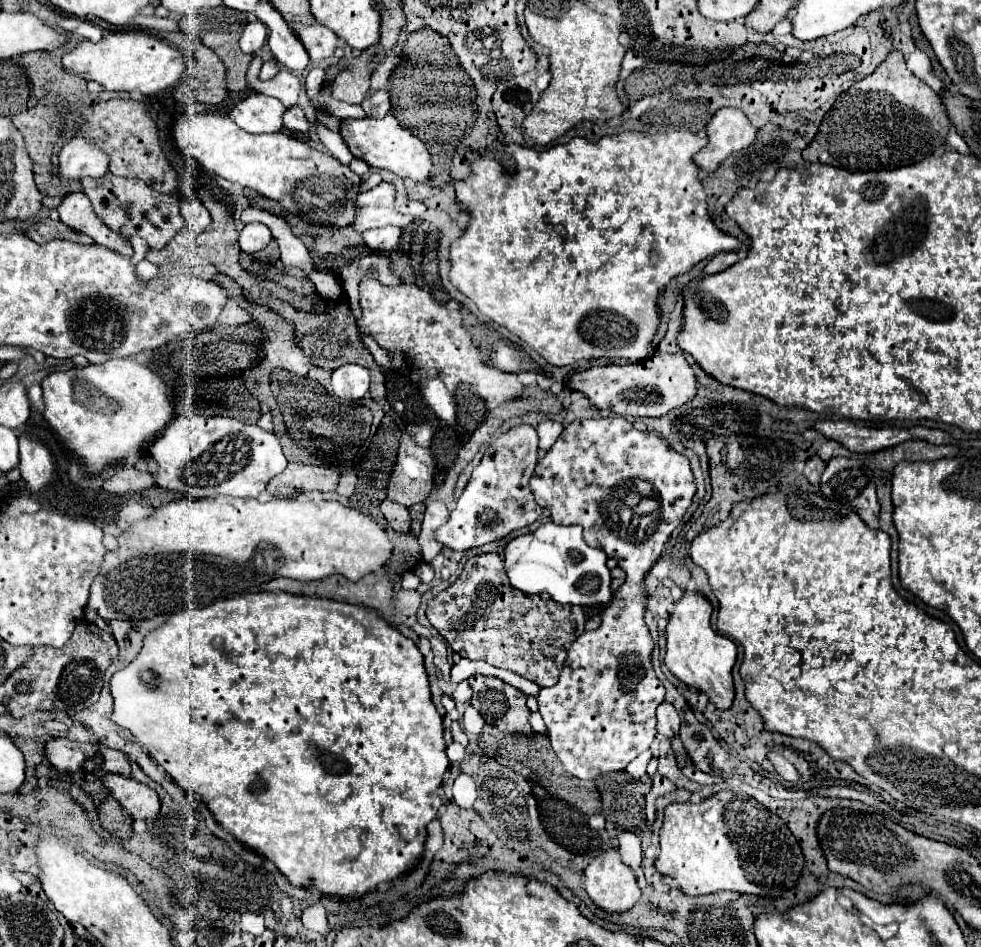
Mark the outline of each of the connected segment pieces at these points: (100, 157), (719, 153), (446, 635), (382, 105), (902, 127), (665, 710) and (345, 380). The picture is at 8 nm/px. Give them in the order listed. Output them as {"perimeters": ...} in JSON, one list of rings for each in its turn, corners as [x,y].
{"perimeters":[[[[76,134],[60,152],[60,178],[80,180],[84,176],[100,178],[108,172],[108,154],[84,134]]],[[[720,108],[706,126],[708,146],[694,156],[694,162],[706,172],[714,172],[732,152],[752,146],[756,132],[740,108]]],[[[478,554],[464,564],[458,580],[448,586],[444,592],[436,594],[426,608],[426,616],[430,624],[440,632],[446,644],[468,660],[484,660],[496,668],[504,668],[516,672],[538,686],[554,686],[562,664],[566,660],[566,652],[570,644],[584,632],[584,608],[582,606],[558,606],[558,602],[550,602],[548,598],[526,598],[526,594],[518,594],[518,590],[510,590],[510,582],[506,582],[506,568],[502,566],[500,554]]],[[[378,90],[362,102],[362,108],[370,118],[384,118],[390,112],[390,92]]],[[[892,52],[874,74],[836,100],[802,158],[850,172],[888,170],[926,158],[946,142],[948,130],[950,120],[940,96],[906,68],[902,52]]],[[[662,702],[656,710],[656,718],[658,718],[658,732],[664,734],[666,738],[672,738],[678,734],[680,728],[680,718],[674,710],[674,706],[670,702]]],[[[346,364],[334,370],[332,374],[332,390],[336,396],[356,400],[368,392],[370,386],[370,370],[358,364]]]]}

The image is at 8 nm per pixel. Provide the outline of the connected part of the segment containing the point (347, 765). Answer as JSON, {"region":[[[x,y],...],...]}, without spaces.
{"region":[[[258,592],[172,614],[158,630],[146,634],[140,654],[112,676],[110,690],[114,698],[112,720],[118,726],[128,728],[136,742],[140,742],[188,794],[202,796],[204,804],[224,830],[244,846],[270,858],[294,886],[314,886],[324,896],[354,898],[376,890],[380,882],[396,880],[422,856],[426,824],[436,818],[438,808],[442,806],[442,798],[436,792],[450,764],[446,756],[444,726],[430,696],[428,676],[418,646],[370,608],[288,592]]]}

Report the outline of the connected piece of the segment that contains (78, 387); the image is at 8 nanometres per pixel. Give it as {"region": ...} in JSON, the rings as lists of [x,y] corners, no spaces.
{"region":[[[132,358],[48,374],[42,380],[42,392],[46,422],[64,446],[82,460],[88,474],[98,474],[116,460],[136,464],[144,456],[146,446],[150,446],[174,418],[162,376]]]}

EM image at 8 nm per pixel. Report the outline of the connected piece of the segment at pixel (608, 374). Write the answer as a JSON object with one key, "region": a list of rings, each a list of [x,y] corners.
{"region":[[[682,316],[668,322],[668,332],[656,348],[656,354],[636,364],[602,364],[582,370],[572,376],[570,388],[586,394],[598,410],[608,410],[622,418],[660,418],[672,410],[682,408],[696,398],[698,378],[686,362],[682,348],[678,346],[678,330],[682,328]]]}

